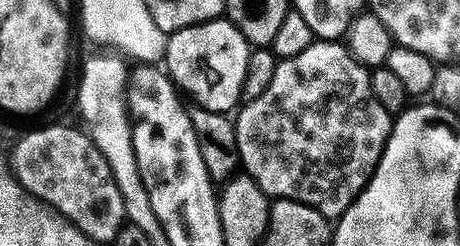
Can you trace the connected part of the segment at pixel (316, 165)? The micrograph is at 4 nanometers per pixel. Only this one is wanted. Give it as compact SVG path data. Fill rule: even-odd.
M314 40L310 44L310 48L304 49L303 52L298 52L298 56L281 58L277 61L274 68L274 76L270 80L269 86L266 87L266 92L262 92L262 96L258 96L258 100L244 102L239 107L234 121L236 123L240 166L243 173L249 174L258 184L258 188L262 188L262 192L268 195L269 199L285 198L286 200L301 202L318 212L322 212L324 218L336 220L352 207L352 202L364 191L366 184L372 179L372 174L378 168L382 152L392 134L394 118L391 113L388 113L386 108L382 108L382 104L378 104L378 100L374 100L374 92L370 92L369 67L364 66L358 60L354 60L354 56L348 51L348 47L343 41Z

